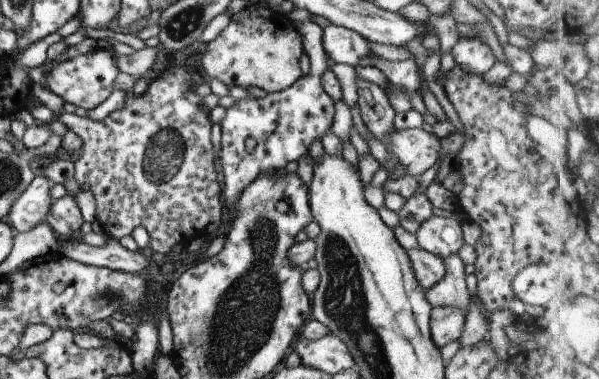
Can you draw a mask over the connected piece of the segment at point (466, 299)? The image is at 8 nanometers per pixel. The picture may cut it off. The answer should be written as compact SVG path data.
M452 253L444 257L446 275L444 279L426 291L432 307L464 307L468 311L471 296L466 287L466 262L467 259Z

